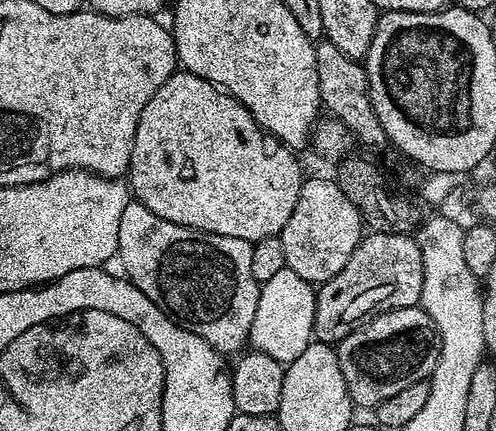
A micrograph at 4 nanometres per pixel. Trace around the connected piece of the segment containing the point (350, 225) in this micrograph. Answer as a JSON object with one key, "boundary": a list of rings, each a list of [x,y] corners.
{"boundary":[[[335,179],[308,180],[300,186],[294,214],[286,222],[279,237],[286,253],[288,268],[313,286],[325,284],[350,262],[350,256],[362,239],[360,211],[346,198]]]}

